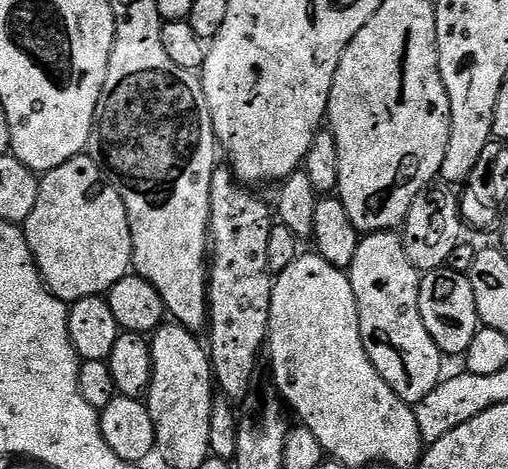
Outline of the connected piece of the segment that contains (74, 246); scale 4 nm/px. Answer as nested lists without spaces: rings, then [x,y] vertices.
[[[79,155],[60,163],[39,180],[36,207],[24,223],[24,240],[34,256],[34,266],[50,294],[61,301],[73,303],[85,297],[109,294],[110,288],[131,272],[134,263],[132,231],[124,199],[107,183],[105,175],[88,155]]]

